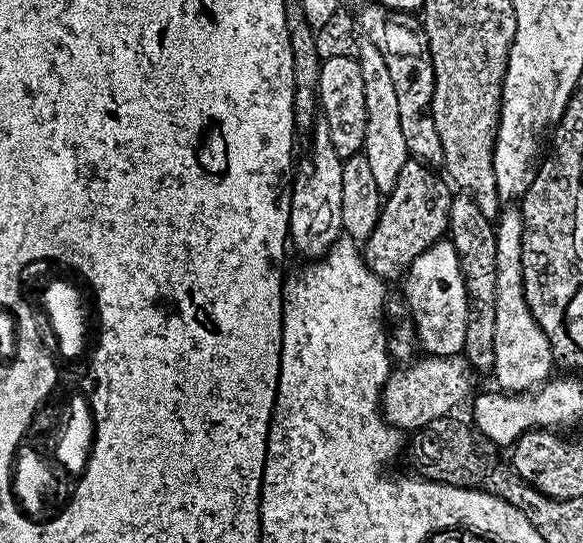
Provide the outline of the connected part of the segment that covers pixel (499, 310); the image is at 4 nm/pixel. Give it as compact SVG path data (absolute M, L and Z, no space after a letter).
M515 206L504 207L497 217L494 230L497 238L497 294L493 306L493 366L490 375L495 376L494 387L498 391L522 394L538 389L552 375L551 347L525 302L521 270L522 211Z

